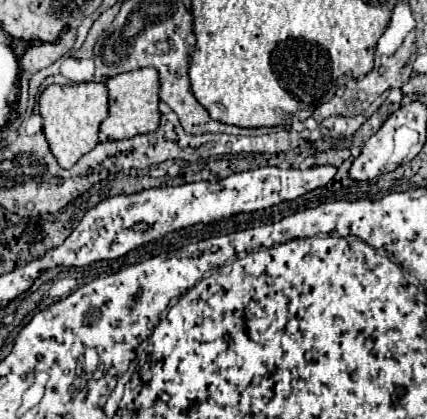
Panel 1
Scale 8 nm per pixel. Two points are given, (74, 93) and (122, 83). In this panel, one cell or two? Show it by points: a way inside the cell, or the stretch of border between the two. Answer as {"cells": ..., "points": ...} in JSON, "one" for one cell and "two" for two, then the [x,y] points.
{"cells":"two","points":[[101,140],[99,128],[101,122],[108,116],[108,88],[103,81]]}

